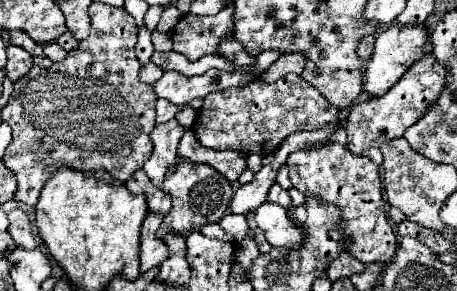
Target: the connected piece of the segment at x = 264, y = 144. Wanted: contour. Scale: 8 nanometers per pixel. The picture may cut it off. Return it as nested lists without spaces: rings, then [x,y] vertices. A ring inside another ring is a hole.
[[[291,73],[277,79],[275,83],[265,83],[261,79],[255,79],[247,83],[247,87],[231,87],[231,89],[223,89],[207,95],[203,99],[203,107],[197,111],[197,121],[193,125],[193,131],[199,143],[209,149],[235,149],[245,155],[249,153],[271,155],[289,133],[319,129],[327,123],[333,123],[337,113],[339,109],[333,107],[311,83],[307,83],[301,75]]]

